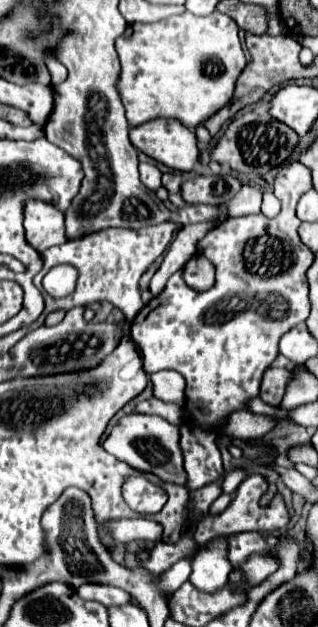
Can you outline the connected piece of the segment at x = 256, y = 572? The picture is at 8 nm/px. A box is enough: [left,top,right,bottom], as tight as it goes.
[239,557,279,587]

